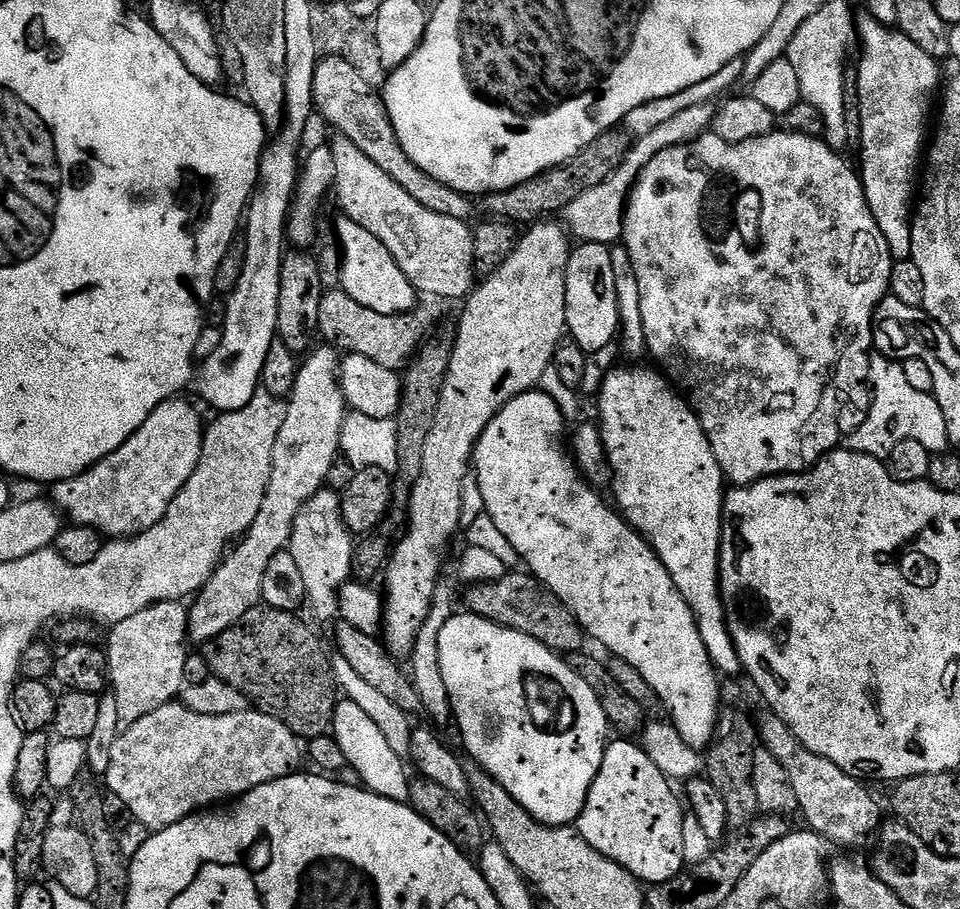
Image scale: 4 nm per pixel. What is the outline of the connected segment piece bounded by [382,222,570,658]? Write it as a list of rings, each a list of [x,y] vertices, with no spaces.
[[[537,222],[521,235],[516,249],[498,266],[498,270],[481,279],[463,301],[464,313],[456,327],[456,345],[453,346],[449,370],[445,376],[438,402],[434,424],[426,440],[422,472],[413,487],[412,496],[406,503],[408,529],[400,541],[395,541],[383,573],[388,596],[384,600],[384,623],[382,643],[396,658],[411,657],[418,630],[430,612],[437,584],[441,583],[440,555],[452,540],[456,531],[461,531],[460,514],[466,507],[464,480],[470,474],[476,443],[486,426],[514,398],[523,392],[533,391],[539,385],[543,371],[552,366],[554,350],[558,342],[565,339],[568,319],[566,318],[566,266],[570,255],[570,236],[563,223]]]

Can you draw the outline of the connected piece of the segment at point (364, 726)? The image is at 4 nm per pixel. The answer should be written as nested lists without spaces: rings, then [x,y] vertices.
[[[344,698],[337,703],[332,719],[331,735],[335,736],[342,754],[346,754],[348,766],[358,772],[361,785],[369,792],[387,800],[407,801],[410,775],[404,769],[405,761],[386,742],[382,730],[354,702]]]

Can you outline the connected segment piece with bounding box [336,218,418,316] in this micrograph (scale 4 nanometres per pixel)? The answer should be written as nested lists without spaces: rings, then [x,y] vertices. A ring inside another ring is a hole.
[[[340,218],[337,222],[336,236],[344,243],[339,284],[343,292],[350,294],[354,302],[362,302],[362,306],[367,306],[378,314],[402,316],[411,313],[418,299],[418,293],[406,278],[406,274],[402,274],[398,262],[394,262],[390,250],[386,250],[386,246],[382,246],[382,242],[378,242],[378,238],[370,234],[370,230],[362,230],[358,222],[347,218]]]

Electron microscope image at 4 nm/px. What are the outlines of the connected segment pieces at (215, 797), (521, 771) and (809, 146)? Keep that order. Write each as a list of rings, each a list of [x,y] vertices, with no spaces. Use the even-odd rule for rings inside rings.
[[[171,702],[121,731],[114,742],[110,766],[106,775],[107,791],[117,796],[128,807],[133,821],[152,832],[160,832],[179,820],[201,810],[211,809],[221,802],[231,802],[245,796],[266,782],[286,778],[299,771],[304,752],[299,740],[288,726],[276,718],[255,710],[207,716],[194,714],[183,702]]]
[[[453,614],[446,622],[446,626],[442,626],[442,630],[438,634],[438,662],[442,662],[442,679],[446,681],[446,694],[450,694],[452,718],[455,727],[460,727],[460,736],[464,739],[465,750],[476,759],[473,761],[485,772],[491,774],[510,794],[510,798],[514,798],[514,802],[521,804],[535,820],[557,826],[575,825],[586,806],[590,786],[602,766],[606,741],[610,736],[608,719],[602,710],[602,702],[596,697],[594,690],[590,690],[590,686],[586,686],[584,679],[569,666],[567,659],[561,653],[552,652],[542,642],[538,642],[518,630],[503,628],[481,616],[463,615]]]
[[[773,130],[762,138],[731,144],[722,142],[722,138],[717,136],[705,134],[688,144],[678,144],[662,150],[662,154],[654,154],[654,158],[650,158],[650,162],[646,162],[640,171],[636,185],[628,195],[628,205],[624,208],[622,246],[630,254],[634,274],[638,277],[647,355],[657,360],[655,363],[662,369],[663,375],[678,386],[700,419],[702,430],[714,450],[714,458],[718,458],[729,485],[757,484],[768,476],[808,471],[841,443],[840,416],[836,413],[840,395],[849,392],[856,396],[860,410],[867,409],[872,403],[872,319],[876,307],[889,295],[894,261],[886,246],[886,238],[882,238],[882,230],[878,230],[878,222],[874,222],[874,214],[870,214],[859,171],[853,165],[851,168],[843,159],[845,157],[841,153],[835,152],[818,136]]]

